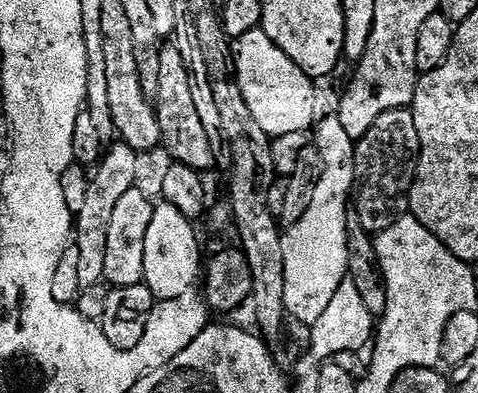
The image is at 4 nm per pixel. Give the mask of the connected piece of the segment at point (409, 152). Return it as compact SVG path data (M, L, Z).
M404 107L383 113L376 120L376 125L372 125L372 129L357 140L352 164L353 178L356 180L356 207L358 203L356 218L371 236L376 237L384 229L396 225L396 221L411 210L421 152L416 117L413 110Z

